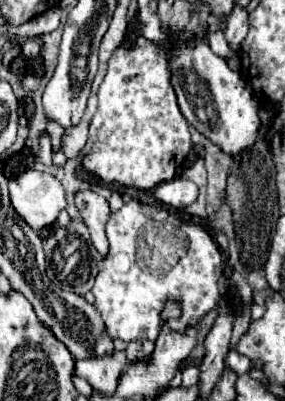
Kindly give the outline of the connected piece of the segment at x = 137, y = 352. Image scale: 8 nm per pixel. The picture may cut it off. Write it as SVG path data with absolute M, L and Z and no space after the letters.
M133 341L125 349L125 355L127 355L129 363L133 363L137 359L145 359L145 355L151 355L151 353L153 353L153 343L151 341Z

